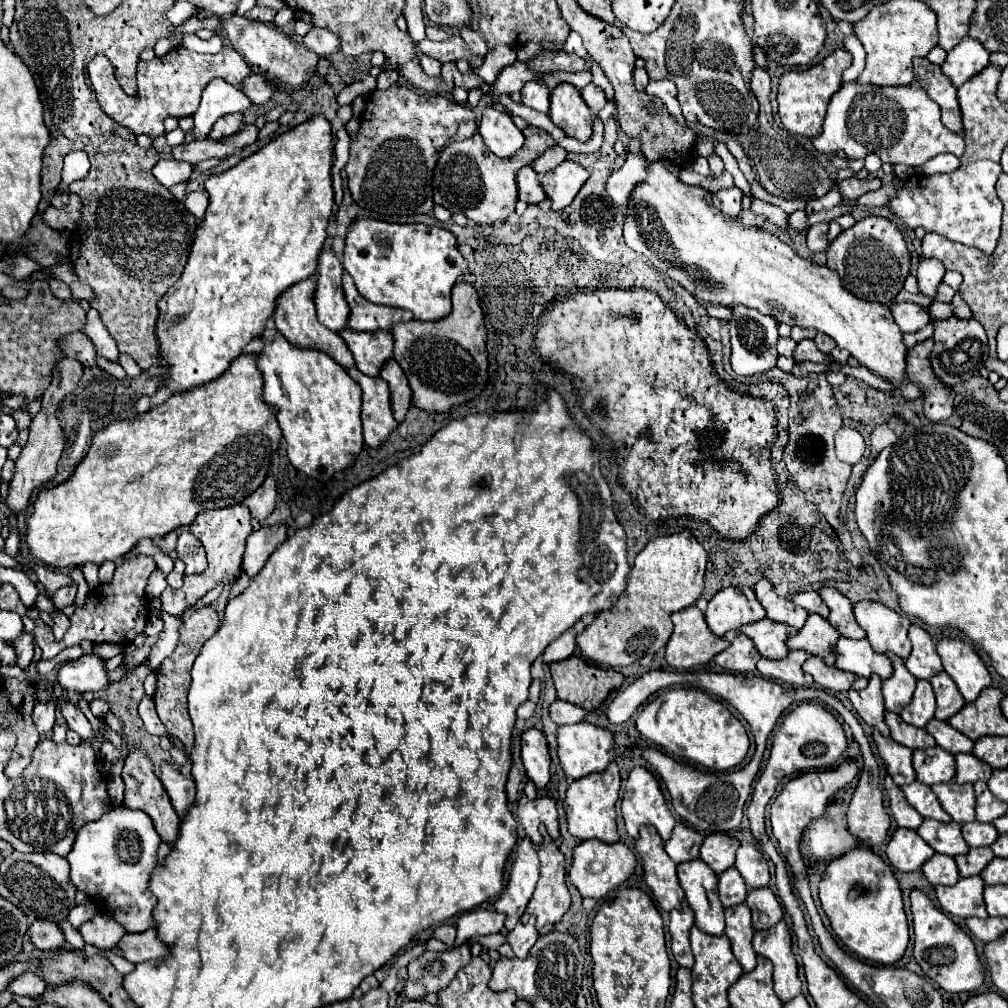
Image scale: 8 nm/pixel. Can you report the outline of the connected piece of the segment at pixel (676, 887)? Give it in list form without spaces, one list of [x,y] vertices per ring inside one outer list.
[[[643,826],[635,848],[643,862],[645,882],[651,888],[659,908],[667,912],[675,910],[683,900],[683,890],[677,880],[677,864],[663,850],[663,840],[659,840],[655,828]]]

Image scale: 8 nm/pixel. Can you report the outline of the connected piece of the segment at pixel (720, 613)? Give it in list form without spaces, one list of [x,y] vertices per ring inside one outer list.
[[[729,586],[719,590],[705,610],[705,620],[713,634],[723,636],[727,630],[737,630],[743,624],[765,618],[765,608],[759,604],[753,588]]]

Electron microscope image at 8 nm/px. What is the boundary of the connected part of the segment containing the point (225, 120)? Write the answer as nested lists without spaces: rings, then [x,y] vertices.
[[[227,114],[223,118],[219,118],[215,124],[213,124],[213,130],[209,132],[207,138],[211,140],[223,140],[223,138],[229,138],[233,136],[243,124],[243,116],[241,114]]]

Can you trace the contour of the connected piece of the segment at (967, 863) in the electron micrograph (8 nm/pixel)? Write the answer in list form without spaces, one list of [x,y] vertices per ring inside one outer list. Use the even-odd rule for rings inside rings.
[[[983,846],[983,848],[971,848],[967,854],[963,856],[957,856],[957,866],[959,866],[959,872],[961,876],[975,876],[979,874],[991,860],[995,858],[995,854],[991,852],[991,848]]]

